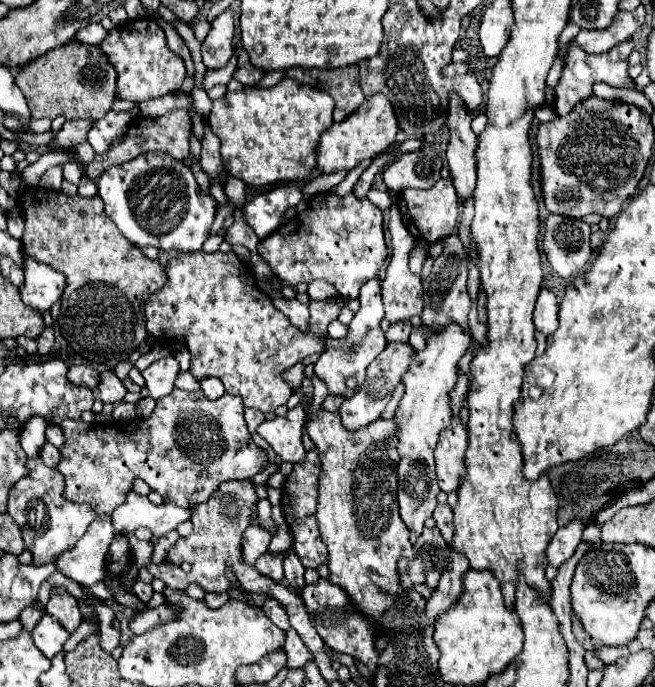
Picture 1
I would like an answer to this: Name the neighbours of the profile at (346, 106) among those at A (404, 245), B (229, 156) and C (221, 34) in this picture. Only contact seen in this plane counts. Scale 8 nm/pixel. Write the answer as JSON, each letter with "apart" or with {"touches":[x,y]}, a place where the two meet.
{"A":"apart","B":{"touches":[319,89]},"C":"apart"}

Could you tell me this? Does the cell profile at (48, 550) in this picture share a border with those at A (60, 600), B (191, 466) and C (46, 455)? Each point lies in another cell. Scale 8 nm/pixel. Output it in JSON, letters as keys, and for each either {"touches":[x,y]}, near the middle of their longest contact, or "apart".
{"A":"apart","B":{"touches":[68,499]},"C":{"touches":[45,463]}}

